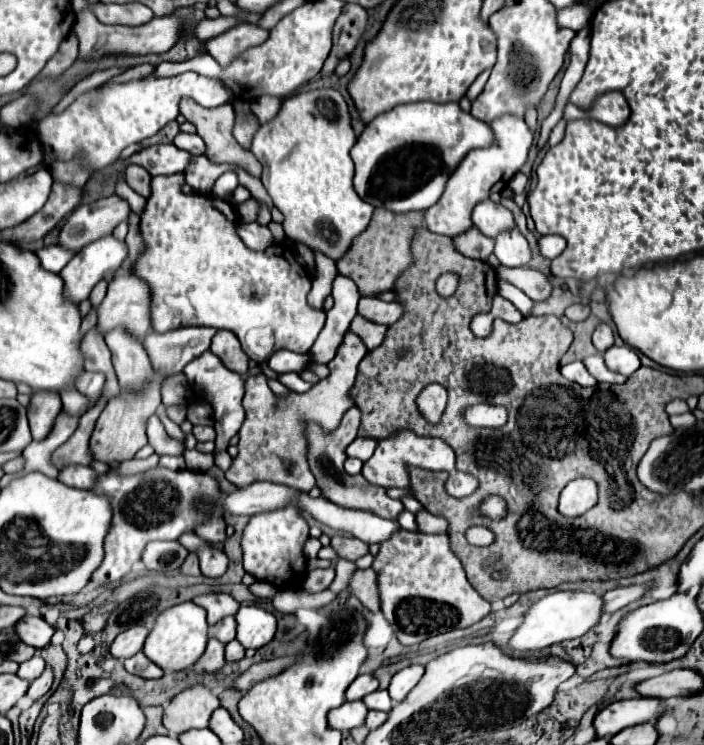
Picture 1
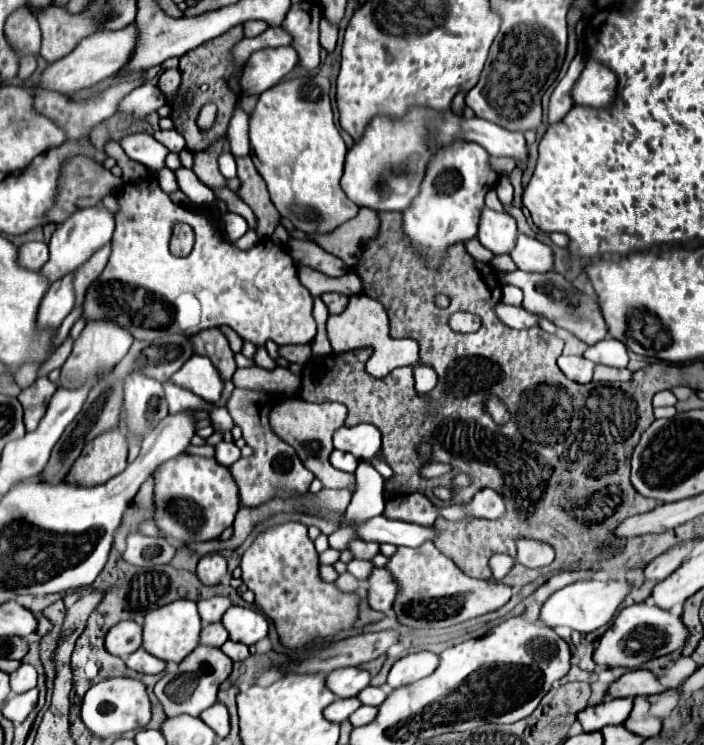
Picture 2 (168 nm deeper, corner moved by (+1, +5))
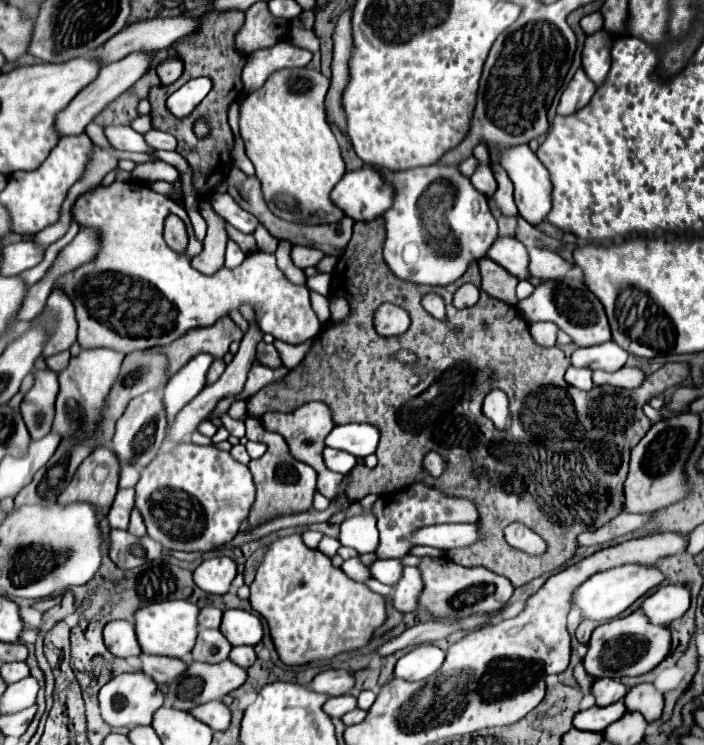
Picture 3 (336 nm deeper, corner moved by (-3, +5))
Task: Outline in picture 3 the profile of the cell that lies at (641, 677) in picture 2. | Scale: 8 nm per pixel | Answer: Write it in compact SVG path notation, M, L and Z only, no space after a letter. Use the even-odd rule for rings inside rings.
M598 679L592 683L590 691L596 697L596 705L606 707L610 703L620 701L628 693L628 687L624 687L620 681L614 679Z

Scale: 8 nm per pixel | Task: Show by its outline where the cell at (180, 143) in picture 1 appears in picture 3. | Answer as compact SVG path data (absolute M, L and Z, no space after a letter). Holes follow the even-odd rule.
M148 131L144 133L144 141L152 147L152 149L166 149L166 151L174 151L176 149L176 139L170 133L164 131Z

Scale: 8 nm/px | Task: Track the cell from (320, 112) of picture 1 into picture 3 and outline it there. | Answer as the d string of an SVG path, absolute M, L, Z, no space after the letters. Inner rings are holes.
M280 69L240 103L240 135L262 183L262 197L276 217L290 223L322 225L344 217L330 201L330 191L346 169L324 115L328 85L328 77L316 69Z

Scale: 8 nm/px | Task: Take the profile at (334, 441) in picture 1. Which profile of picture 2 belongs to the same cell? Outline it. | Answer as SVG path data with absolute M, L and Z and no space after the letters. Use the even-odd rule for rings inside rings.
M290 397L274 407L270 425L278 437L282 437L288 445L292 445L296 449L296 453L302 459L302 463L306 465L306 469L312 471L314 477L320 479L326 489L344 489L346 487L346 489L352 489L352 493L354 493L356 477L352 473L334 469L328 461L330 453L334 451L332 437L334 437L336 429L344 427L346 415L348 415L348 409L342 403L310 403L310 401L304 401L298 397Z

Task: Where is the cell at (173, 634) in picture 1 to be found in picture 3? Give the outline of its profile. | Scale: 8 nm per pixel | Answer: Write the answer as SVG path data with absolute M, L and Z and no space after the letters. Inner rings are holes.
M160 601L146 605L144 609L138 609L134 613L134 623L136 623L136 639L140 641L142 653L188 659L198 635L196 617L198 607L190 601Z

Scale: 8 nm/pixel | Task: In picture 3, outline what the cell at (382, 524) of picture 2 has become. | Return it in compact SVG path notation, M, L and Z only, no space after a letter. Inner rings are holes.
M452 523L452 525L432 525L422 527L416 533L412 533L412 541L416 545L430 545L438 549L456 549L456 547L468 547L476 543L482 537L478 525L466 525L466 523Z

